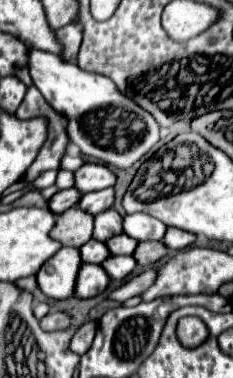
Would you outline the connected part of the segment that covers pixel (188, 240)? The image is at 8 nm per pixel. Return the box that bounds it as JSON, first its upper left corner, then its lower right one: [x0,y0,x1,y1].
[163,228,195,250]

